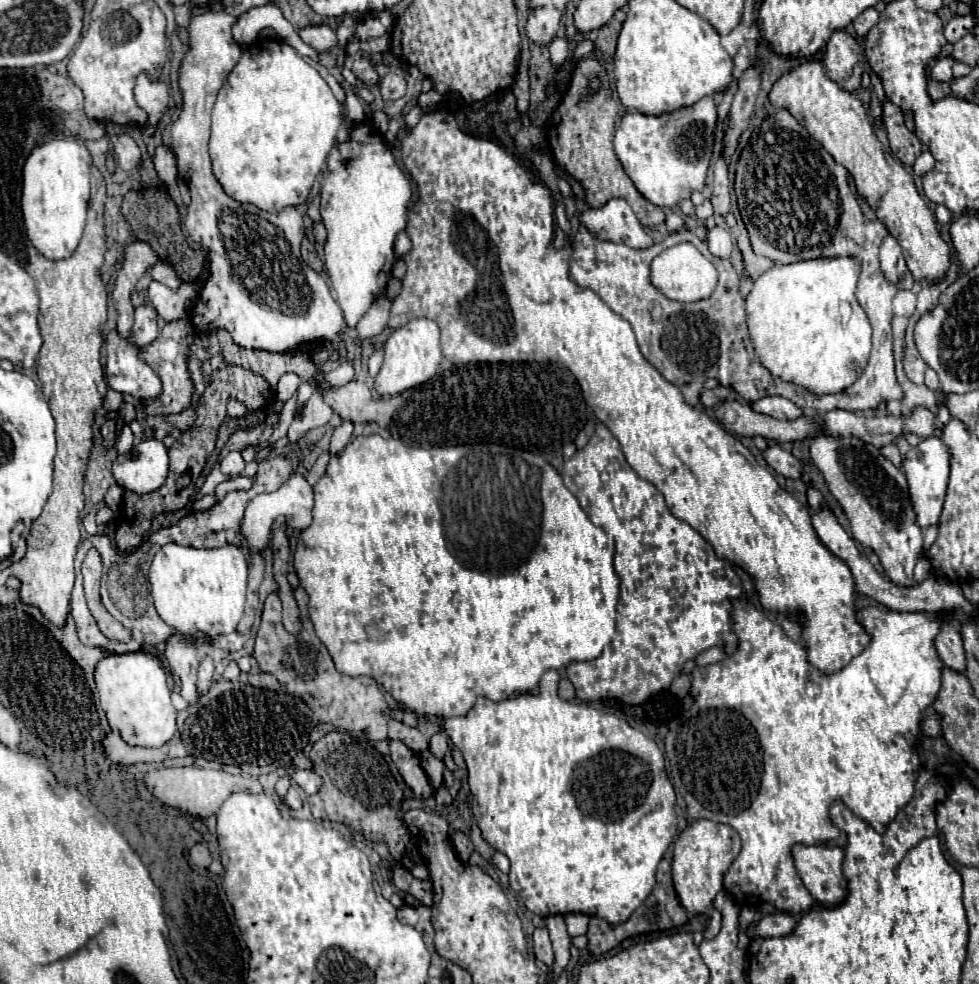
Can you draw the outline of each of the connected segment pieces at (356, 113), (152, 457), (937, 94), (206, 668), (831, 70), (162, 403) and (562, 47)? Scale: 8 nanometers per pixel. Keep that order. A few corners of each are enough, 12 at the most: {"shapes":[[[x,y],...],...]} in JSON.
{"shapes":[[[352,88],[346,90],[346,114],[352,124],[366,120],[362,100]],[[142,440],[118,456],[112,474],[124,490],[150,494],[168,474],[168,450]],[[940,80],[928,82],[932,100],[944,98],[952,92],[950,84]],[[202,658],[198,672],[198,696],[204,696],[212,686],[214,662]],[[846,30],[826,44],[830,80],[852,92],[864,72],[864,50]],[[190,320],[166,324],[140,356],[162,378],[148,414],[178,414],[192,402]],[[554,38],[548,46],[550,58],[560,66],[568,58],[568,42]]]}

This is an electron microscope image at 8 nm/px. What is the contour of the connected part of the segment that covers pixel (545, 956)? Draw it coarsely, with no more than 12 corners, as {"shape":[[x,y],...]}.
{"shape":[[546,926],[534,932],[534,954],[546,966],[554,950]]}

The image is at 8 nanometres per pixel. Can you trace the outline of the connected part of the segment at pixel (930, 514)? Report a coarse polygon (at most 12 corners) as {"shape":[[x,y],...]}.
{"shape":[[930,436],[902,466],[920,528],[938,526],[948,448]]}

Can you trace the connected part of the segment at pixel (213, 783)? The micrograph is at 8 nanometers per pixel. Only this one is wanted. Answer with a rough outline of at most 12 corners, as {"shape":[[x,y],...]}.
{"shape":[[196,766],[146,774],[148,790],[192,816],[216,816],[250,778]]}

